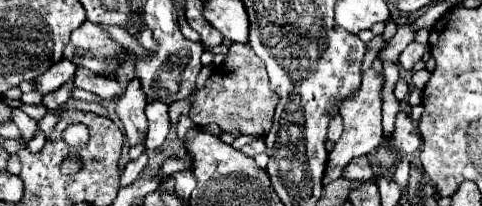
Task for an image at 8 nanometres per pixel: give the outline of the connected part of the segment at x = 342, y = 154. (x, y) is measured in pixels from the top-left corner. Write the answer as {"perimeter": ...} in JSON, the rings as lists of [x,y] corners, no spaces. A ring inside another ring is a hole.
{"perimeter":[[[368,69],[362,77],[362,85],[358,95],[354,95],[354,99],[350,99],[350,103],[342,105],[342,119],[344,119],[344,131],[340,135],[340,139],[334,143],[334,149],[328,153],[328,163],[326,163],[326,171],[322,177],[322,185],[328,185],[330,181],[338,179],[342,175],[342,169],[360,155],[370,153],[372,149],[378,147],[378,143],[382,141],[382,87],[384,87],[384,79],[374,71]]]}

